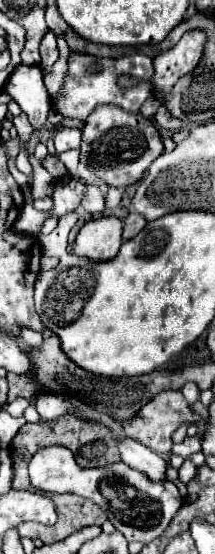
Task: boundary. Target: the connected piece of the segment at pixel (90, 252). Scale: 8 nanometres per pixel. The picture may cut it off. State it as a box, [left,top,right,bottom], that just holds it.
[74,217,124,261]

